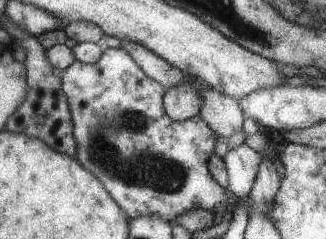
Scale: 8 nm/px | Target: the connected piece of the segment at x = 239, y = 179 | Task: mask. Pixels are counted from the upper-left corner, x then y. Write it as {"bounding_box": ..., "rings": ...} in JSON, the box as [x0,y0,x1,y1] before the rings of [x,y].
{"bounding_box":[223,143,263,198],"rings":[[[244,143],[228,150],[223,160],[229,175],[227,188],[238,198],[245,198],[254,187],[263,157]]]}

